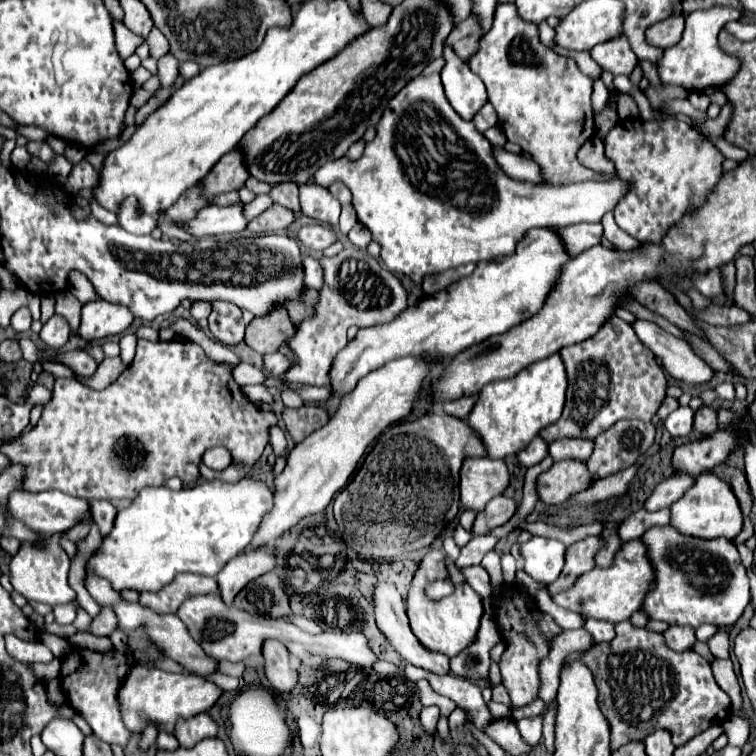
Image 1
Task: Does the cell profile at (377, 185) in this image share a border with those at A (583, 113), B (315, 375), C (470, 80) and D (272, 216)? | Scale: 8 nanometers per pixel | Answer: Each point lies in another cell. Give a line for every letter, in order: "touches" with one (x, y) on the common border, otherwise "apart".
A: touches (577, 181)
B: touches (387, 269)
C: touches (450, 102)
D: apart

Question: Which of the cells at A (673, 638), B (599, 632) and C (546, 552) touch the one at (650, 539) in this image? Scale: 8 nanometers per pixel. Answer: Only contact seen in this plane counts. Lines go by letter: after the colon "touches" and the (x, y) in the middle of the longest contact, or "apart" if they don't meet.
A: touches (683, 625)
B: apart
C: apart

